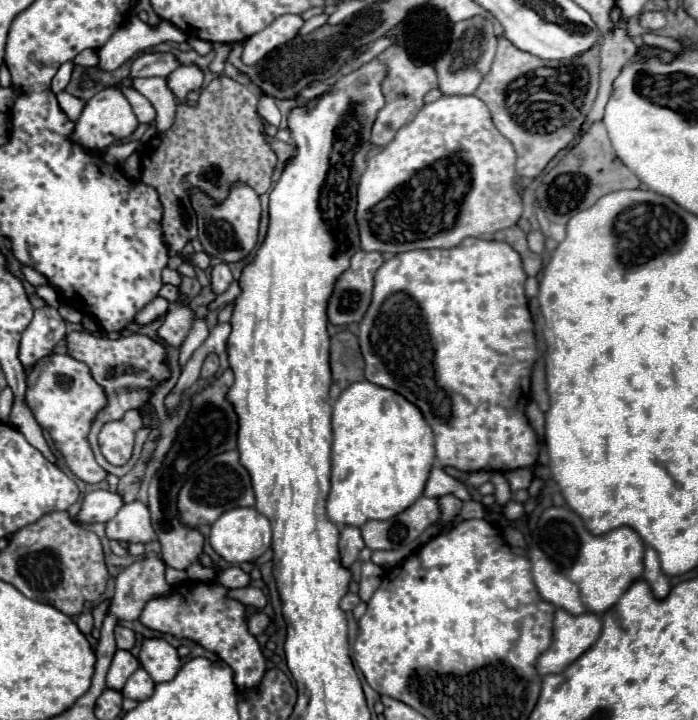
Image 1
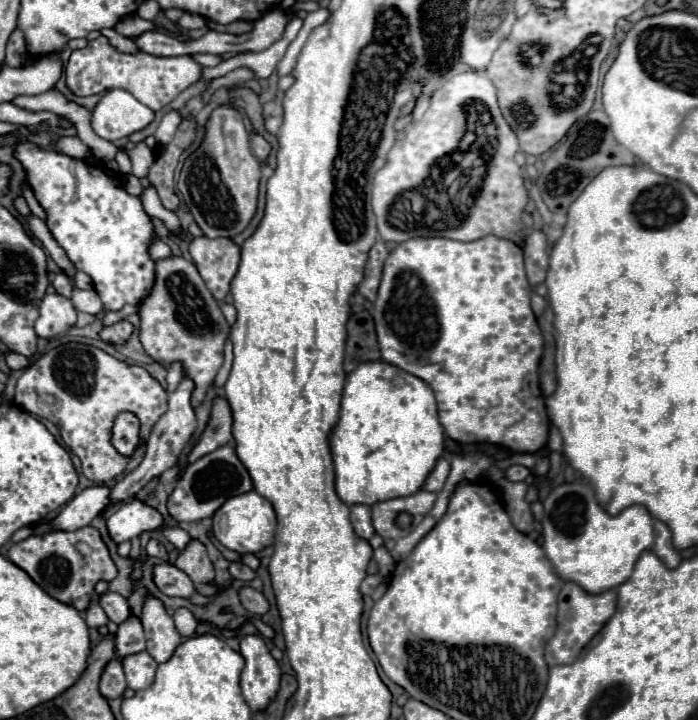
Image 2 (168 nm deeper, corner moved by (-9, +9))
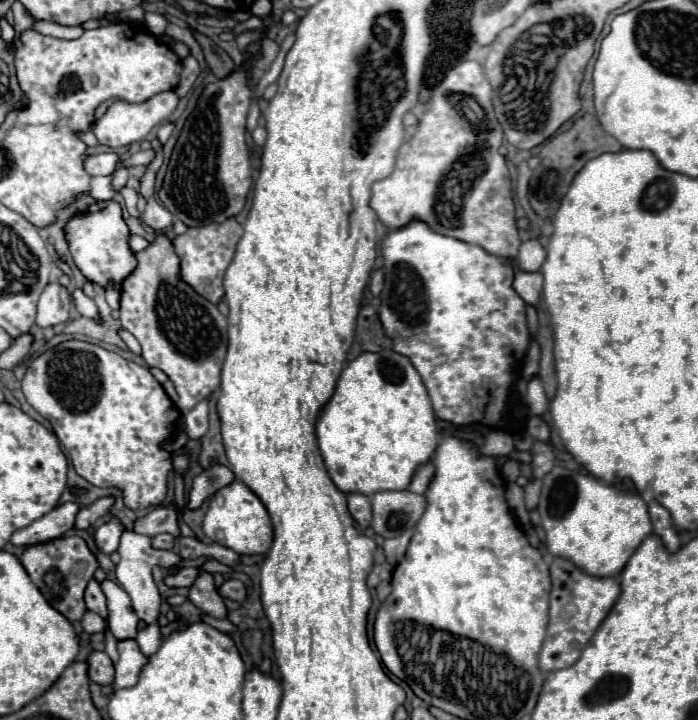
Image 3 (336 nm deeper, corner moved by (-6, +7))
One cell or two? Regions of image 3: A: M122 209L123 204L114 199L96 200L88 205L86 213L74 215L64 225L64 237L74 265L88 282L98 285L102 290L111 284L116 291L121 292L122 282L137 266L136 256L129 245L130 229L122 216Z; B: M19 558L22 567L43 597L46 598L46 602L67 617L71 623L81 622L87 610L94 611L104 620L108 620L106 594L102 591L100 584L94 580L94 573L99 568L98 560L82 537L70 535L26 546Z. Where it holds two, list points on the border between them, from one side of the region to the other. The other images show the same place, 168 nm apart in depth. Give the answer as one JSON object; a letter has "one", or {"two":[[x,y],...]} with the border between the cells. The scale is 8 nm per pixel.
{"A":"one","B":{"two":[[93,577],[87,583],[83,594],[83,600],[87,609]]}}

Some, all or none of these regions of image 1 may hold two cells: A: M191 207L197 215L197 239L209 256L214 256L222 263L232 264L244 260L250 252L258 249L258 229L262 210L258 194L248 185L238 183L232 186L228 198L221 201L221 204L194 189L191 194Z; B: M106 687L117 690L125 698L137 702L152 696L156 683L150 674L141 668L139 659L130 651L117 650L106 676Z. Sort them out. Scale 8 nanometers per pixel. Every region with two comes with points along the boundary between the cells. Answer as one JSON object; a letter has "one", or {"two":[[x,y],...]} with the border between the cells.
{"A":"one","B":{"two":[[140,667],[127,678],[121,692]]}}

